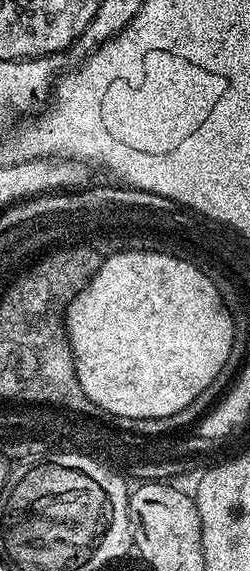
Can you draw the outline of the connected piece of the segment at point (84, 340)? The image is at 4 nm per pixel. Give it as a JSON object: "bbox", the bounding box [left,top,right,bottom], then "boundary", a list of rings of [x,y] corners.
{"bbox":[64,250,234,421],"boundary":[[[127,250],[114,252],[106,257],[94,276],[75,293],[74,299],[65,309],[64,325],[75,362],[75,374],[78,376],[83,393],[92,403],[103,408],[108,414],[122,416],[125,420],[132,421],[136,418],[168,418],[184,410],[184,406],[188,406],[216,378],[221,366],[228,359],[229,351],[232,350],[234,336],[233,319],[230,317],[229,310],[226,309],[226,304],[217,286],[192,262],[170,256],[167,252]]]}

